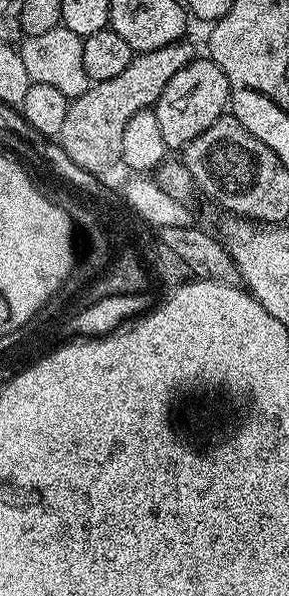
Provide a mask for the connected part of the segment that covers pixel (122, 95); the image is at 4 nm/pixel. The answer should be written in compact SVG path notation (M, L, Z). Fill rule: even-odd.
M179 40L147 54L135 53L124 72L112 76L112 80L90 85L79 98L70 102L68 116L64 116L64 128L60 128L57 137L64 152L80 168L97 176L105 176L114 165L117 167L121 163L124 128L128 120L132 120L136 112L151 109L160 92L164 92L164 84L168 84L168 80L172 80L172 76L193 62L195 57L196 51L186 40Z

